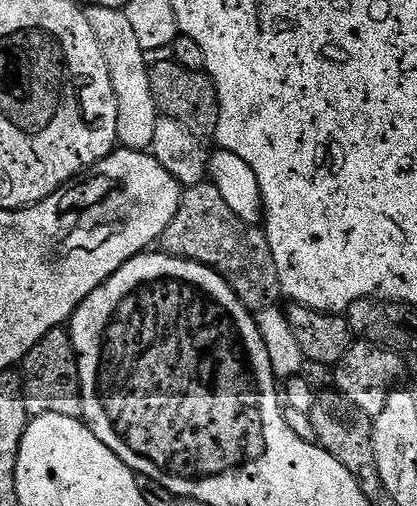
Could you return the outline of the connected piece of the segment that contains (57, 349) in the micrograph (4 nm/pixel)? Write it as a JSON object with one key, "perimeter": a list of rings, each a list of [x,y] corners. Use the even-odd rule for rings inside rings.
{"perimeter":[[[64,326],[51,329],[36,345],[25,354],[19,367],[23,380],[25,408],[30,416],[58,415],[81,419],[81,386],[77,372],[77,358],[73,352],[73,343]]]}

